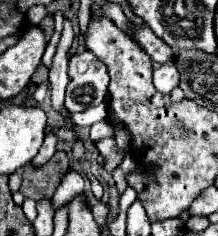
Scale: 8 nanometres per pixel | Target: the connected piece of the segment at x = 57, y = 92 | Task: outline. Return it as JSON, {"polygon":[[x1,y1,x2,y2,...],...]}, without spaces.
{"polygon":[[65,18,63,20,63,32,61,32,61,40,57,44,57,52,53,56,53,62,49,66,49,84,51,84,51,102,55,106,55,110,59,114,63,114,65,106,63,106,63,96,65,96,65,86,69,82,67,78,67,62,71,56,71,44,73,44,73,26,71,22]]}

